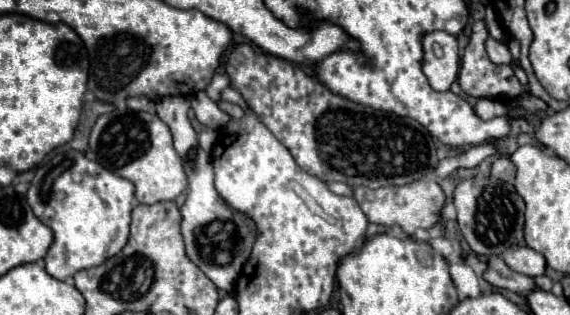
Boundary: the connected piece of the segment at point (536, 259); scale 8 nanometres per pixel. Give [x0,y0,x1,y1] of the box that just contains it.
[503,247,545,277]

